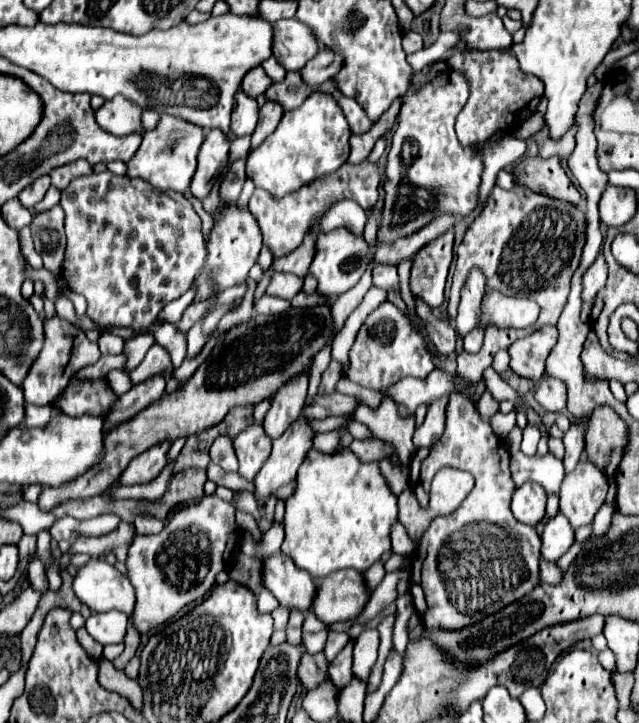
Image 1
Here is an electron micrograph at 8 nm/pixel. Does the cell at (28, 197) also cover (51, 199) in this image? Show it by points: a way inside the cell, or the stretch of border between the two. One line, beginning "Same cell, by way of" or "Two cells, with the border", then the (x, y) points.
Two cells, with the border (32, 211), (35, 208), (35, 205), (39, 203), (39, 201), (43, 200), (43, 197), (45, 197), (45, 195), (47, 194), (49, 187), (52, 186)

